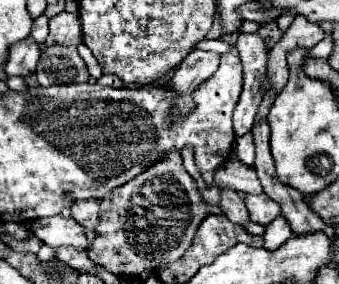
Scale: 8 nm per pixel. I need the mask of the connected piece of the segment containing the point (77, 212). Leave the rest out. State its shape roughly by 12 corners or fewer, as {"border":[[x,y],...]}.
{"border":[[79,200],[71,216],[87,230],[99,222],[99,200]]}

